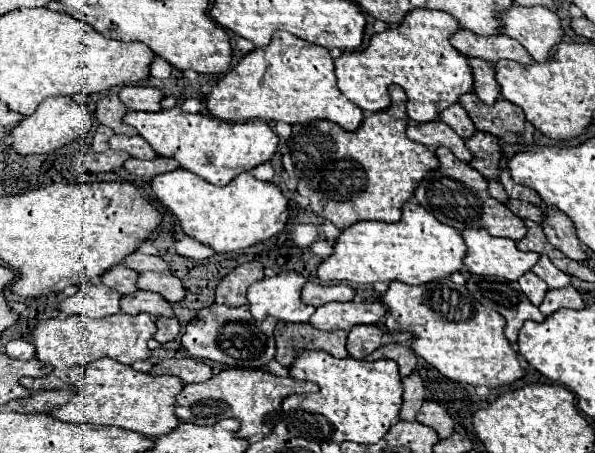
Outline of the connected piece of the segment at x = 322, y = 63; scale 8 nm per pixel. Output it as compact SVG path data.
M283 30L273 36L269 46L243 56L241 62L217 82L207 96L207 108L215 118L227 122L273 120L307 124L313 120L329 120L349 132L355 132L363 122L363 110L347 100L337 88L329 50Z

